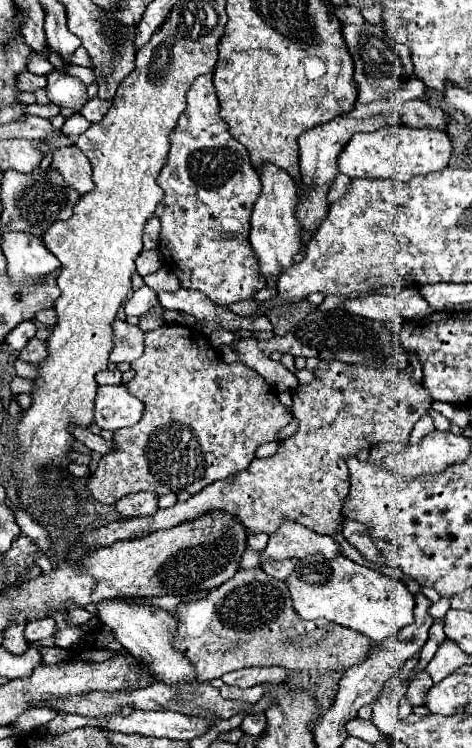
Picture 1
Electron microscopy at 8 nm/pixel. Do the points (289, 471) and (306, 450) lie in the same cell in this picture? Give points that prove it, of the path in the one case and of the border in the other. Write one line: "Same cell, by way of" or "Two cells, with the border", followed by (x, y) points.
Same cell, by way of (291, 471)

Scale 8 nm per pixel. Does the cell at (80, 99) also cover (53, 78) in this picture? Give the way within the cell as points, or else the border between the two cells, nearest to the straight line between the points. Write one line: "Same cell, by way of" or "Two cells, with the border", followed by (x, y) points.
Same cell, by way of (77, 95), (51, 86)

